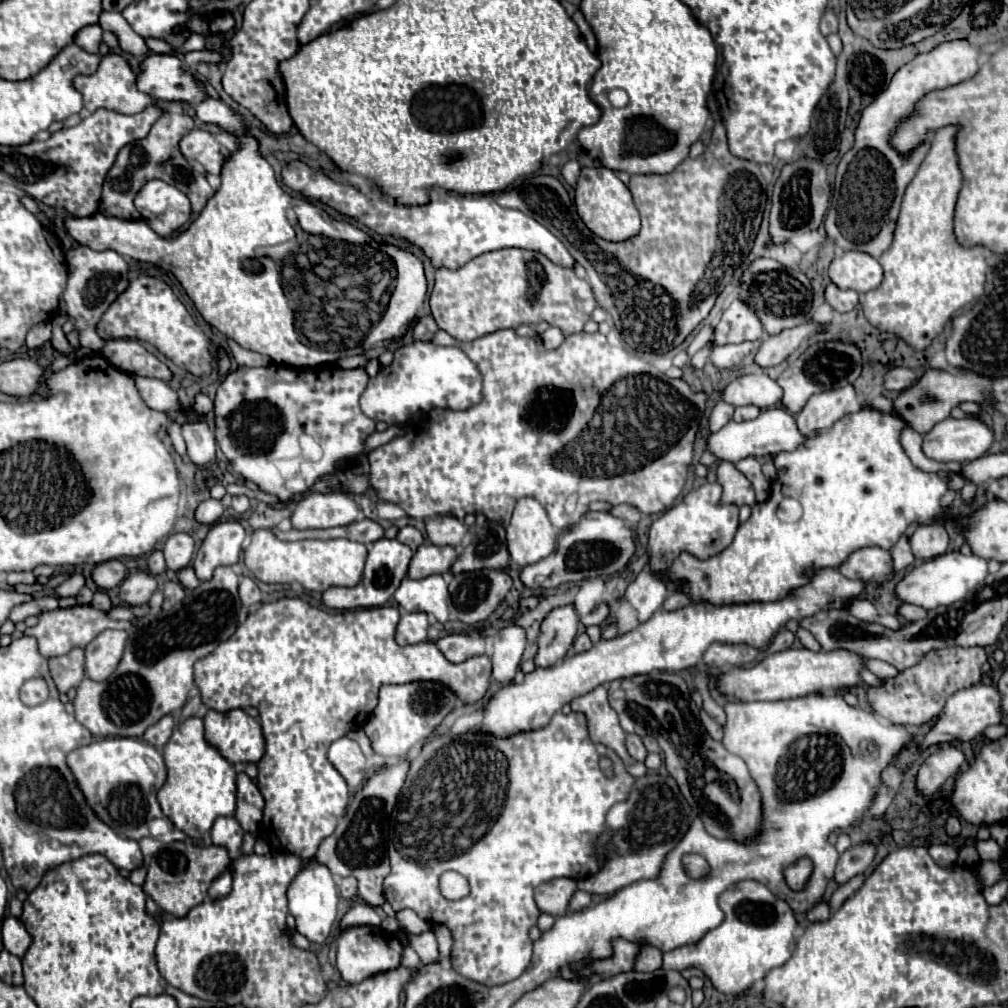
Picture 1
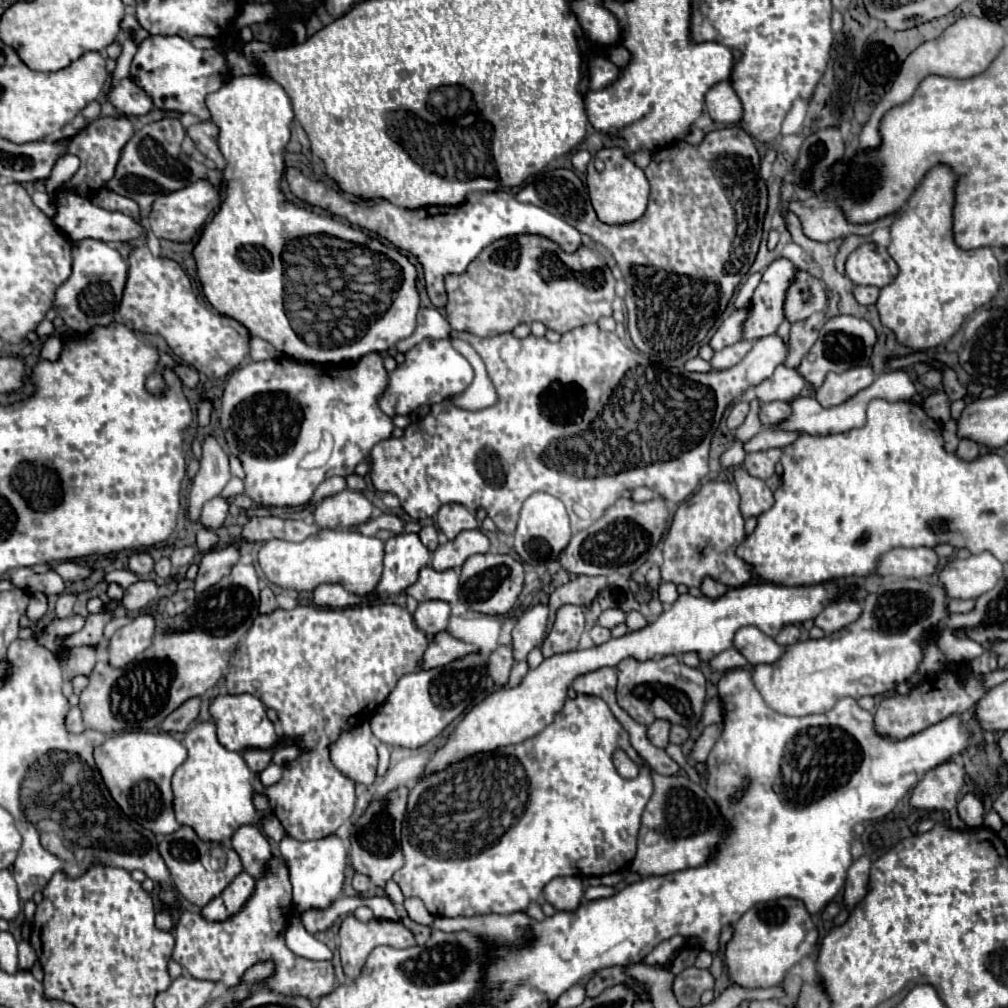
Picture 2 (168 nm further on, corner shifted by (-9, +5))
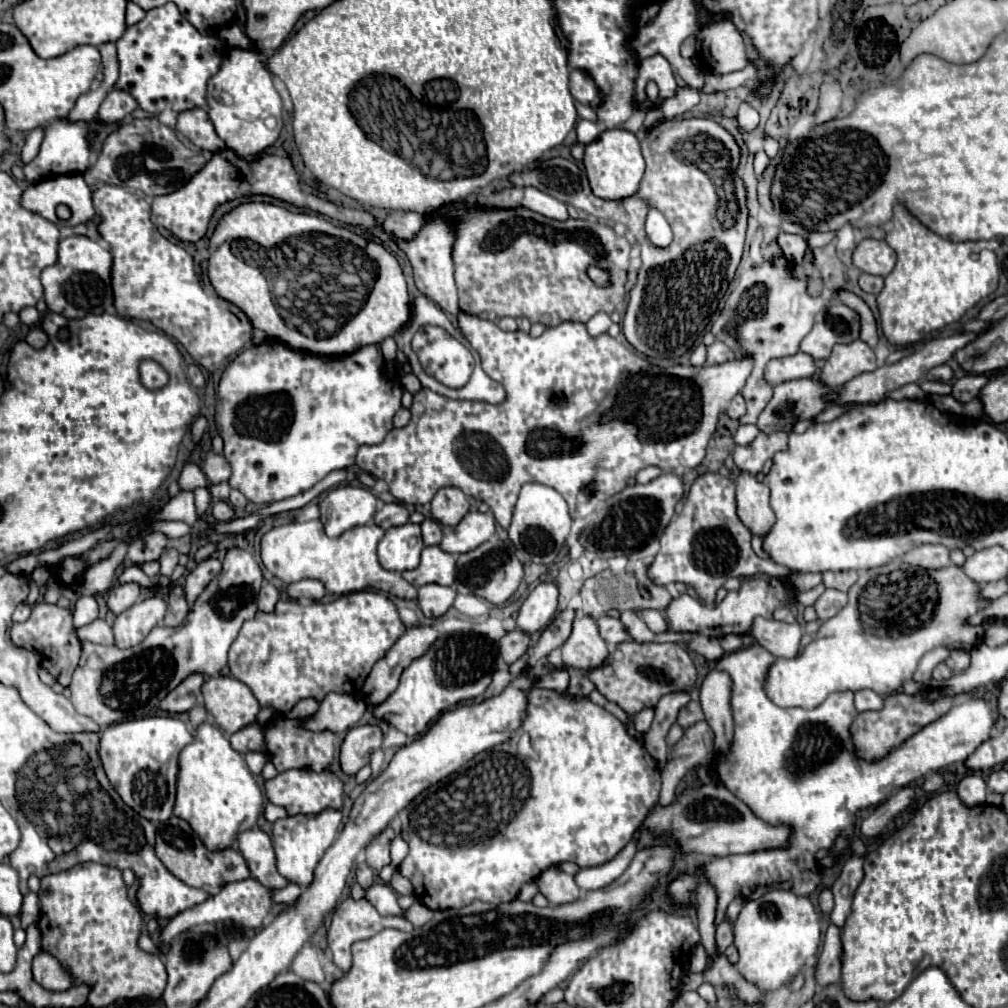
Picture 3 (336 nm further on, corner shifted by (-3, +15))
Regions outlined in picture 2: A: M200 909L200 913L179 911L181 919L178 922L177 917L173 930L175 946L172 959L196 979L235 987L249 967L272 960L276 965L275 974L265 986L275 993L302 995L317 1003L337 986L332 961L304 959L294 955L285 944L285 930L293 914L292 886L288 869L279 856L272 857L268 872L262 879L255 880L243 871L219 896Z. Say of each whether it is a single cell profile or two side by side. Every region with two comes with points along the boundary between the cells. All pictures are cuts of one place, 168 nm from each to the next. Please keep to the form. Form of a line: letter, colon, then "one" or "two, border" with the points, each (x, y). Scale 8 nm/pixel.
A: two, border (256, 880), (254, 890), (243, 906), (228, 918), (211, 921), (199, 914)

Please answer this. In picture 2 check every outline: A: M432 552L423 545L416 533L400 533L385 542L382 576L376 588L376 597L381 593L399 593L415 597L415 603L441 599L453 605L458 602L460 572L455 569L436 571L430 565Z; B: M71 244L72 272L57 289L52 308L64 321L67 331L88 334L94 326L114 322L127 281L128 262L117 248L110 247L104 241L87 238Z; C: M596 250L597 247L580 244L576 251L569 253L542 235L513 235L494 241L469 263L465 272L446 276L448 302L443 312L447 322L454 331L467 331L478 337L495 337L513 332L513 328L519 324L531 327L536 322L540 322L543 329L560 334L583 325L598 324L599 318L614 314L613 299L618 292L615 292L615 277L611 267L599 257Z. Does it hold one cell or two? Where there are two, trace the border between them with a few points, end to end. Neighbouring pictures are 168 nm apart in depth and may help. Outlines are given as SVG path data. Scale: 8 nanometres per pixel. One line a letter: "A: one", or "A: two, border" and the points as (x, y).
A: two, border (429, 565), (427, 564), (418, 573), (415, 582), (404, 591), (404, 594)
B: one
C: one

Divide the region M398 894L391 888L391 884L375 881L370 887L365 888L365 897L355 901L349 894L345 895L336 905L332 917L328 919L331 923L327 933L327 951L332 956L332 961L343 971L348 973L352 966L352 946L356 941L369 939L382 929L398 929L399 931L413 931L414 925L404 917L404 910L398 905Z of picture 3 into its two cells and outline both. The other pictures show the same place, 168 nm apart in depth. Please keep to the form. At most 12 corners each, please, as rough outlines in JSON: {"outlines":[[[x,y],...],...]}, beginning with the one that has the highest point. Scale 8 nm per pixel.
{"outlines":[[[375,881],[365,897],[380,915],[404,916],[391,884]],[[349,894],[328,919],[326,949],[343,973],[352,946],[382,929],[410,932],[404,916],[380,915]]]}

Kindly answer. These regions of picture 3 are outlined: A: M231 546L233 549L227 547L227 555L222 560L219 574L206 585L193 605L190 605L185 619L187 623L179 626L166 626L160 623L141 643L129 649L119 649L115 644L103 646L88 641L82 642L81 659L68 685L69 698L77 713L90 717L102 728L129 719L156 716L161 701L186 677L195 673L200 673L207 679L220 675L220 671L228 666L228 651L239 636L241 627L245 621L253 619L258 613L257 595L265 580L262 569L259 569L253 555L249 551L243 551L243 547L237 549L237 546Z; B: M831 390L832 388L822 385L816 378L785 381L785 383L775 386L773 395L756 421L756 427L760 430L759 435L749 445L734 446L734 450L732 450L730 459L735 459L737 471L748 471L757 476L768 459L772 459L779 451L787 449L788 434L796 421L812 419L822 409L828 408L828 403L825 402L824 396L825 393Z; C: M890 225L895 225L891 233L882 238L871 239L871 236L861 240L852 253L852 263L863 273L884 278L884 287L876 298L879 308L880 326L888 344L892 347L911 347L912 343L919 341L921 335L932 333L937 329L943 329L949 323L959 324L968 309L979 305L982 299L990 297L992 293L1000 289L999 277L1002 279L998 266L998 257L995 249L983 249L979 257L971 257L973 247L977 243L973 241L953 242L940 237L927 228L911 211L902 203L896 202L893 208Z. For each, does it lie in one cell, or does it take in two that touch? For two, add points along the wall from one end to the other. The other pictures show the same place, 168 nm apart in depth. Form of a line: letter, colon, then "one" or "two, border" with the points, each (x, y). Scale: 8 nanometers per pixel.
A: one
B: two, border (760, 432), (783, 430), (787, 434)
C: two, border (881, 238), (895, 254), (893, 268), (884, 278)

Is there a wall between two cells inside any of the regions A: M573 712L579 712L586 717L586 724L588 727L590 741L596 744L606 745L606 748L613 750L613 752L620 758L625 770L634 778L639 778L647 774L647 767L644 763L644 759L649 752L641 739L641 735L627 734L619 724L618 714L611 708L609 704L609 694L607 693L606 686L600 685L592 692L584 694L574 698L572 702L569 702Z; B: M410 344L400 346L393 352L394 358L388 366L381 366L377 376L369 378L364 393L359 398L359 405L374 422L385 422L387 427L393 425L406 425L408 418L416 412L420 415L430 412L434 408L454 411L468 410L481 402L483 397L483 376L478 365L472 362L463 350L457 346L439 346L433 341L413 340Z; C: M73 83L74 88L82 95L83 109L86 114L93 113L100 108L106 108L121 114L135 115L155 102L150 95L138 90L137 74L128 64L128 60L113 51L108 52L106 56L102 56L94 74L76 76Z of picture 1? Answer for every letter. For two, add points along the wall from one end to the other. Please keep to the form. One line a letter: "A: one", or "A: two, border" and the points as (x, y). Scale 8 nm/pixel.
A: two, border (627, 734), (624, 739), (626, 751), (642, 763)
B: one
C: one

